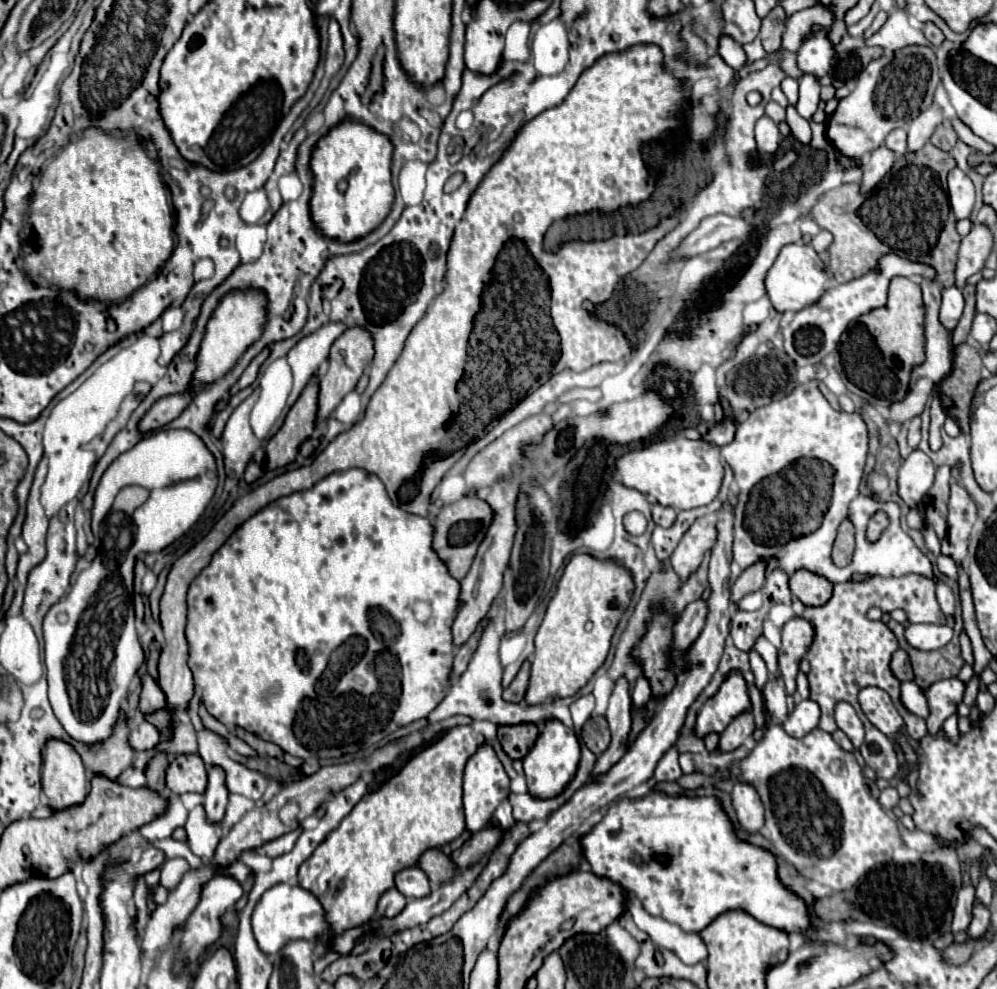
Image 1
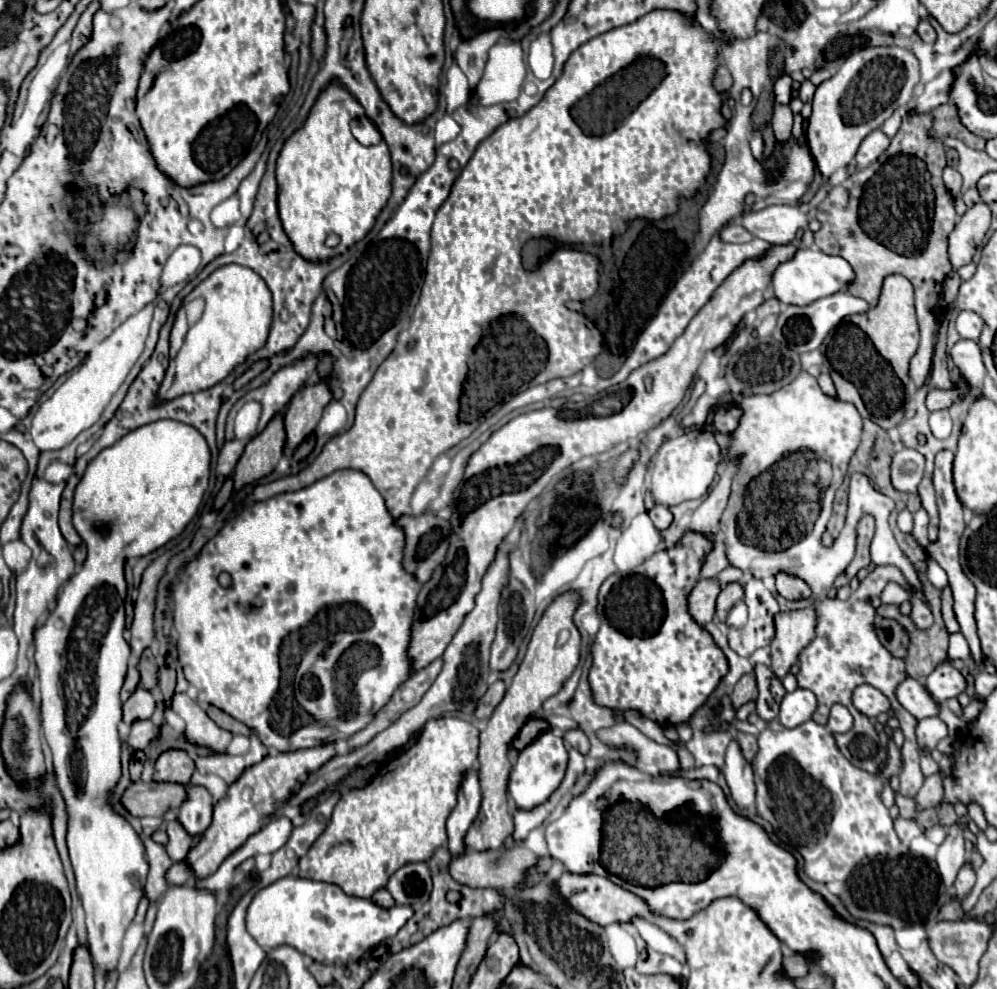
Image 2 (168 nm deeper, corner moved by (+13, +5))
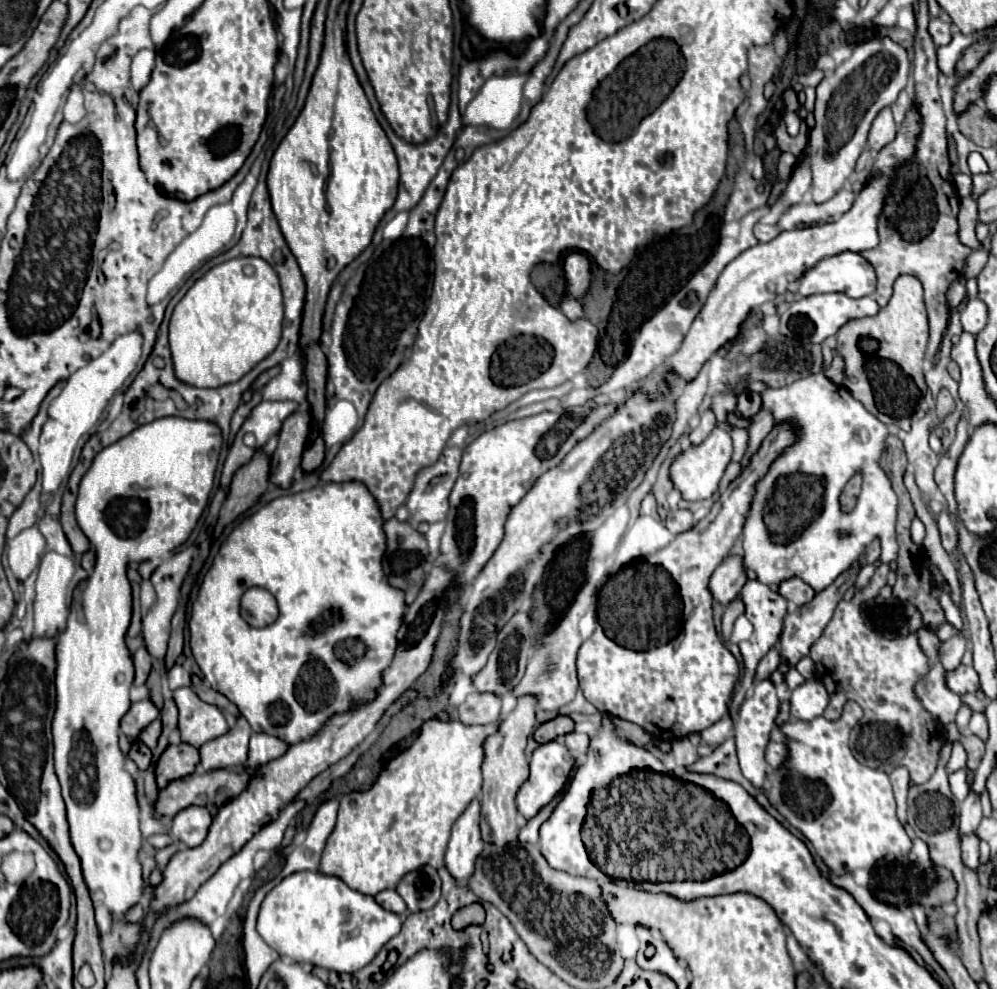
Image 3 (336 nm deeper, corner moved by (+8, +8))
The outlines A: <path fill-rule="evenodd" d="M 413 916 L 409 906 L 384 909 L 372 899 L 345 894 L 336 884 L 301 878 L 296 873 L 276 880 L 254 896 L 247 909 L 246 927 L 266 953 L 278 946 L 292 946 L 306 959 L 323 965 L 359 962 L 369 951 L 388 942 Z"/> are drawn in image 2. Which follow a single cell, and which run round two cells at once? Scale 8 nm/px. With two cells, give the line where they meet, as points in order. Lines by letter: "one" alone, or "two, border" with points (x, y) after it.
A: one

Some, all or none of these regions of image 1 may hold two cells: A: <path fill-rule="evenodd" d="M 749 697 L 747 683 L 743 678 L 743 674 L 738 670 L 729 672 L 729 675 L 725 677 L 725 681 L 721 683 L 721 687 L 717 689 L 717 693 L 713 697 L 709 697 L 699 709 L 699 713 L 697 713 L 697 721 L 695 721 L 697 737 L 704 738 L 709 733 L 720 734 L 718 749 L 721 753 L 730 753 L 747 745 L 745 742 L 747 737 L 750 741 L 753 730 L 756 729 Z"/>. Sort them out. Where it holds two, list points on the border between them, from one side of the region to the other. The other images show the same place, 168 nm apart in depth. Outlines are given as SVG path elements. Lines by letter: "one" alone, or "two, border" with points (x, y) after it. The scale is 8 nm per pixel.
A: two, border (750, 712), (746, 711), (739, 714), (720, 734)

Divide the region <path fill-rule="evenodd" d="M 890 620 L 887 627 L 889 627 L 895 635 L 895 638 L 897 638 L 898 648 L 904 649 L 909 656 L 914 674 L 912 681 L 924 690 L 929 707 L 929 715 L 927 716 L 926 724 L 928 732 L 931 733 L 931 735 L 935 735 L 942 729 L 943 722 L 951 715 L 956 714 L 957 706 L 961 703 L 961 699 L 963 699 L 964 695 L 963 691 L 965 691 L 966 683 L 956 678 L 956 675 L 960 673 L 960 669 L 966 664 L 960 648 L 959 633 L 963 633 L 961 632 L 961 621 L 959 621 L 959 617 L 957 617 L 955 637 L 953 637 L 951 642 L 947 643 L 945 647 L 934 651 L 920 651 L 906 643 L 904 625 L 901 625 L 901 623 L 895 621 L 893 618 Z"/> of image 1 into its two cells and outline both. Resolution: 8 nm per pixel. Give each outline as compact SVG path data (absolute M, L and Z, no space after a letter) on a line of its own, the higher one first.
M957 617L955 637L942 649L934 651L920 651L906 643L904 625L893 618L887 627L897 638L898 648L904 649L909 656L914 678L912 681L923 690L927 690L932 683L942 679L956 678L960 669L966 664L960 648L961 621Z
M959 678L942 679L924 690L929 707L926 724L931 735L938 733L943 722L956 714L957 706L963 699L966 683Z

